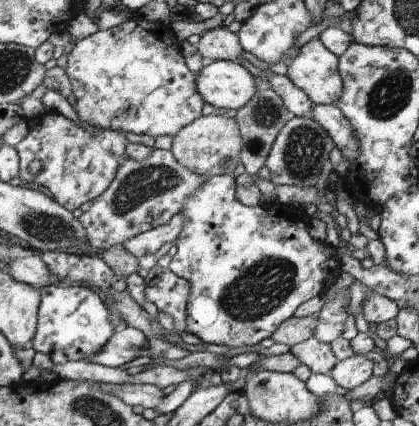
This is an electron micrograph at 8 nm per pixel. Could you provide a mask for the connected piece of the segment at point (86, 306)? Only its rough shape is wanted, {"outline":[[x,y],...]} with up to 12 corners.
{"outline":[[42,288],[31,346],[89,361],[117,332],[93,289]]}

